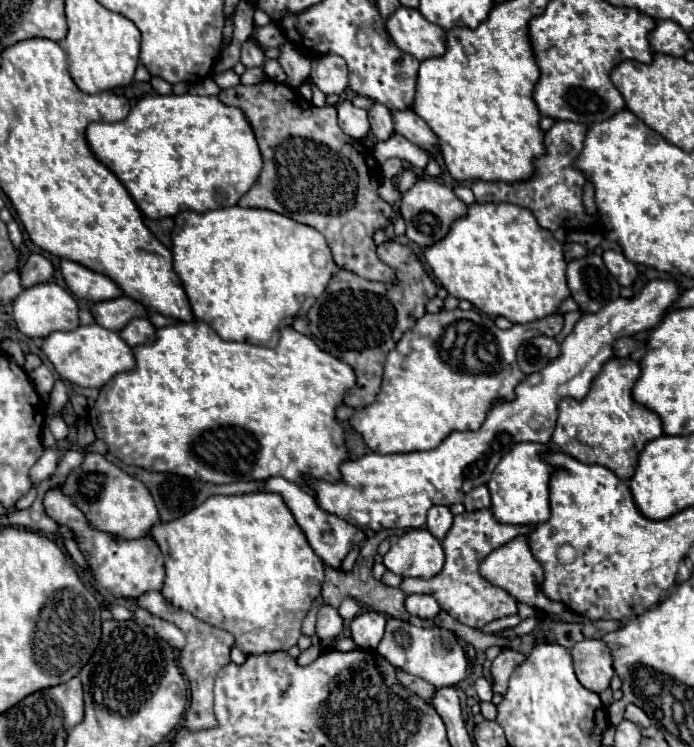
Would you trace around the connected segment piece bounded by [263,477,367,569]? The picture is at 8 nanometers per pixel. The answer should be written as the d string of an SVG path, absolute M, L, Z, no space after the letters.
M269 477L263 491L279 493L279 495L285 499L287 507L289 507L291 513L295 515L295 519L297 519L299 527L303 529L303 533L305 533L309 545L313 547L313 551L323 559L323 563L333 565L335 569L341 567L341 561L345 559L345 555L349 553L349 549L353 547L353 543L363 543L363 541L367 539L365 533L363 533L359 527L351 525L349 521L345 521L345 519L341 519L341 517L337 517L337 515L333 515L333 513L323 511L311 495L307 495L299 485L287 481L287 479L283 479L283 477Z

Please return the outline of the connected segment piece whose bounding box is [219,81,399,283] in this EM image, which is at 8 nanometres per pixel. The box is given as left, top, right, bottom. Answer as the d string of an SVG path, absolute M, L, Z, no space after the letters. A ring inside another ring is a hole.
M265 81L253 87L237 85L231 89L223 89L219 99L225 105L233 105L245 111L253 133L257 137L261 155L263 155L263 171L257 183L241 197L241 207L255 207L255 209L269 209L281 215L287 215L299 223L305 223L325 235L333 259L341 269L353 271L367 281L381 281L381 283L397 283L397 273L393 267L383 263L377 257L373 233L383 229L393 213L393 207L379 197L379 183L381 183L381 169L373 151L367 149L361 141L345 135L337 125L337 111L331 105L313 107L313 103L305 101L297 95L297 89Z

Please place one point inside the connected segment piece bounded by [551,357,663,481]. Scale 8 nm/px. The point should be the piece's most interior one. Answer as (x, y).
(609, 428)

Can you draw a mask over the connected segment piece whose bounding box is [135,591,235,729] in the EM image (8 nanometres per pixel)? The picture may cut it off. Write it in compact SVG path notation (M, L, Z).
M145 591L135 601L141 609L147 609L151 615L175 623L187 637L187 645L179 657L181 667L189 679L189 689L191 689L191 705L187 709L185 727L187 729L209 729L209 727L217 725L217 719L213 715L213 681L215 681L215 675L219 673L219 669L229 663L229 651L235 643L233 635L223 629L217 629L205 621L199 621L191 613L175 609L173 605L169 605L169 601L165 601L165 597L159 591Z

